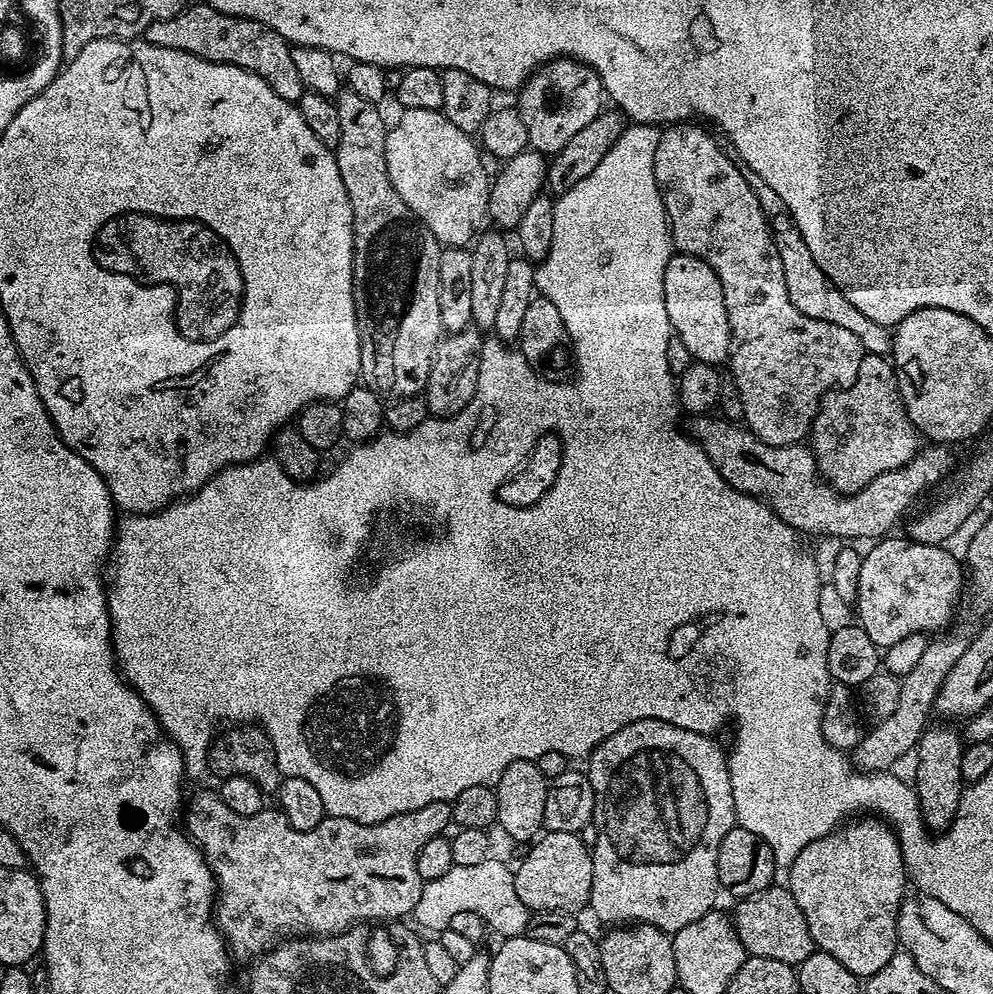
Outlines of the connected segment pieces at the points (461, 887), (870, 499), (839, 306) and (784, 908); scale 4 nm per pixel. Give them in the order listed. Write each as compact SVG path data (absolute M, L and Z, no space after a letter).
M485 862L469 868L455 869L451 877L452 888L444 886L428 886L423 889L420 900L416 904L414 920L424 928L429 928L432 934L439 934L448 927L450 918L462 910L474 910L489 929L501 932L501 937L519 936L530 923L530 909L518 898L516 877L511 867L504 864Z
M711 415L697 416L691 422L694 439L713 466L722 474L724 481L734 490L745 492L763 500L797 533L810 532L814 536L845 536L845 541L875 541L884 538L900 520L900 515L912 504L912 499L923 490L943 468L952 464L947 447L924 446L905 468L882 474L862 490L841 494L829 490L816 467L816 456L811 447L803 443L791 444L789 448L770 446L762 442L743 423L715 418Z
M747 173L748 184L754 190L758 198L758 206L762 206L764 217L768 219L768 229L772 235L774 246L778 250L778 258L782 258L782 278L786 278L786 294L790 294L790 302L806 314L806 318L818 318L822 322L834 322L834 326L843 326L859 338L860 345L864 347L865 353L869 356L882 356L885 358L892 355L892 334L893 329L887 324L874 322L874 318L866 318L834 282L830 282L828 275L814 262L814 254L810 254L810 246L806 246L806 238L802 238L802 230L798 230L798 222L794 222L794 214L782 202L782 198L758 174Z
M771 886L756 896L741 899L734 911L736 933L748 956L774 958L778 962L786 962L798 966L810 958L814 951L810 926L806 926L806 918L794 902L791 891L787 887Z

